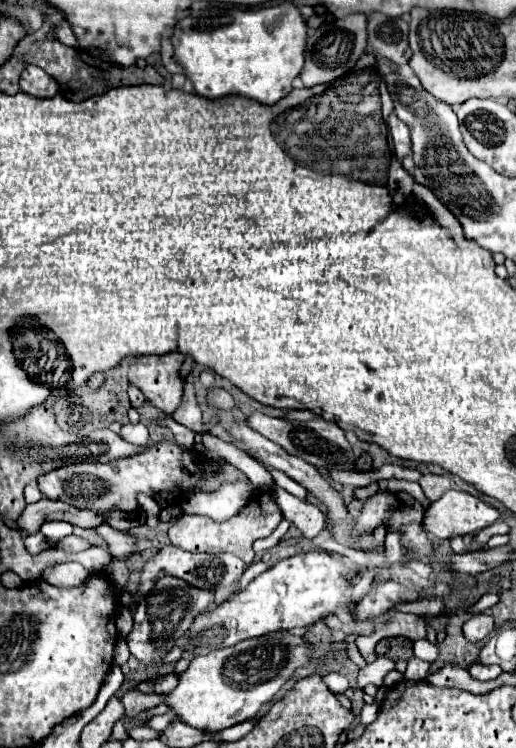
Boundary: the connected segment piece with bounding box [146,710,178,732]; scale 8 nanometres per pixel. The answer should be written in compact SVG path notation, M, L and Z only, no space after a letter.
M168 710L168 712L166 712L166 714L162 714L162 716L154 716L154 718L150 718L146 726L148 726L148 728L152 728L152 730L162 732L162 730L172 722L172 720L178 720L178 718L176 718L176 714L174 714L172 710Z

